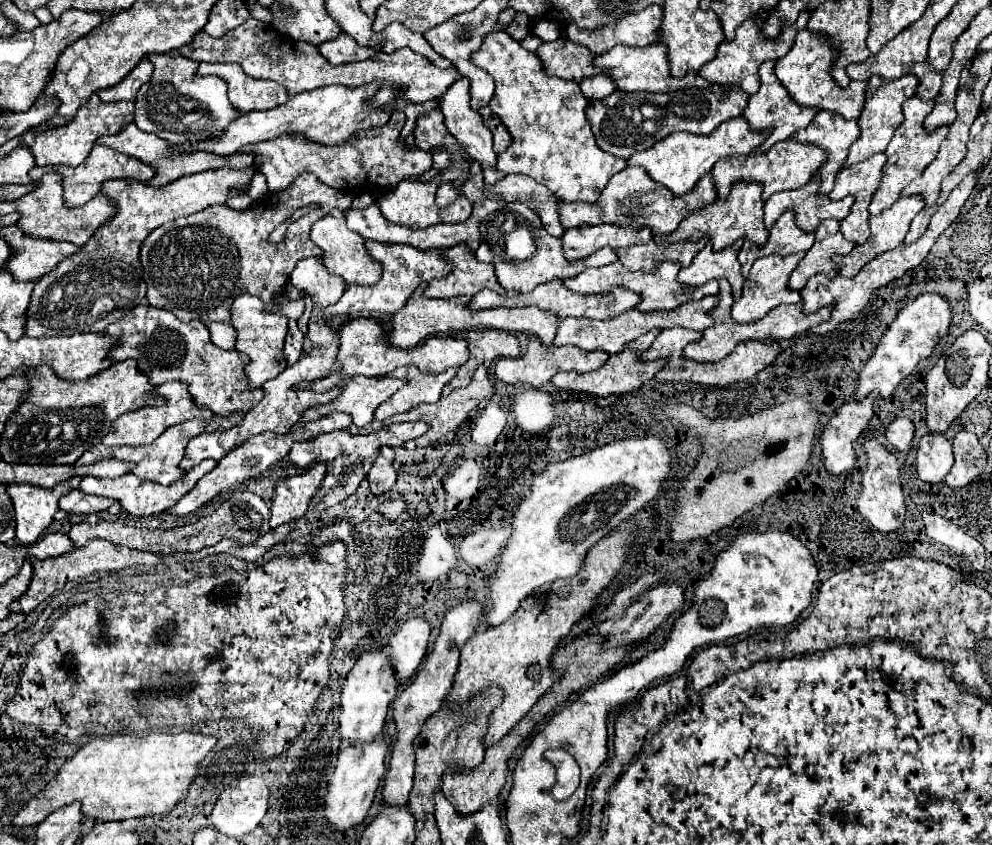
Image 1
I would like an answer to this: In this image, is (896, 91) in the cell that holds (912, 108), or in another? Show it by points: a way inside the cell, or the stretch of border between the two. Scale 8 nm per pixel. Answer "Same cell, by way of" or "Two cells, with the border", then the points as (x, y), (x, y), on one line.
Two cells, with the border (885, 152), (891, 139), (893, 139), (897, 127), (903, 122), (903, 103), (914, 96)

